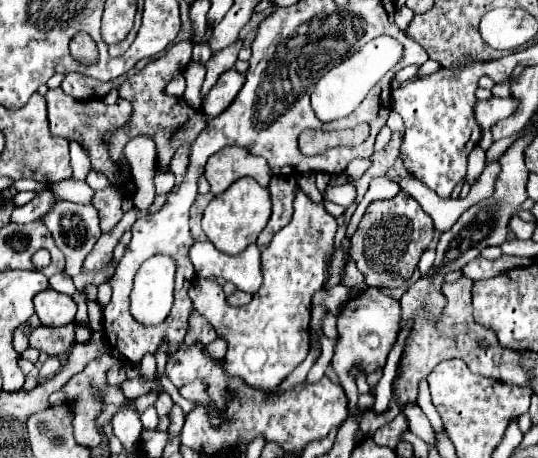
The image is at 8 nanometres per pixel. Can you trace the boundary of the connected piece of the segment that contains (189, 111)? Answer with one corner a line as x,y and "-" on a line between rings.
191,42
175,44
171,50
167,50
167,54
150,61
139,74
127,79
119,87
119,98
129,100
133,104
133,112
131,112
131,118
129,118
129,122
125,126
121,126
121,128
117,128
113,132
107,132
103,136
103,140
109,144
109,156
111,156
115,166
123,160
123,156
125,156
123,148
131,138
149,136
157,144
157,170
165,172
171,166
171,160
173,160
177,148
183,146
183,144
195,142
199,132
207,126
207,116
201,114
201,110
193,110
183,98
175,98
175,96
165,94
165,86
179,72
183,72
185,66
189,64
191,48
193,48

